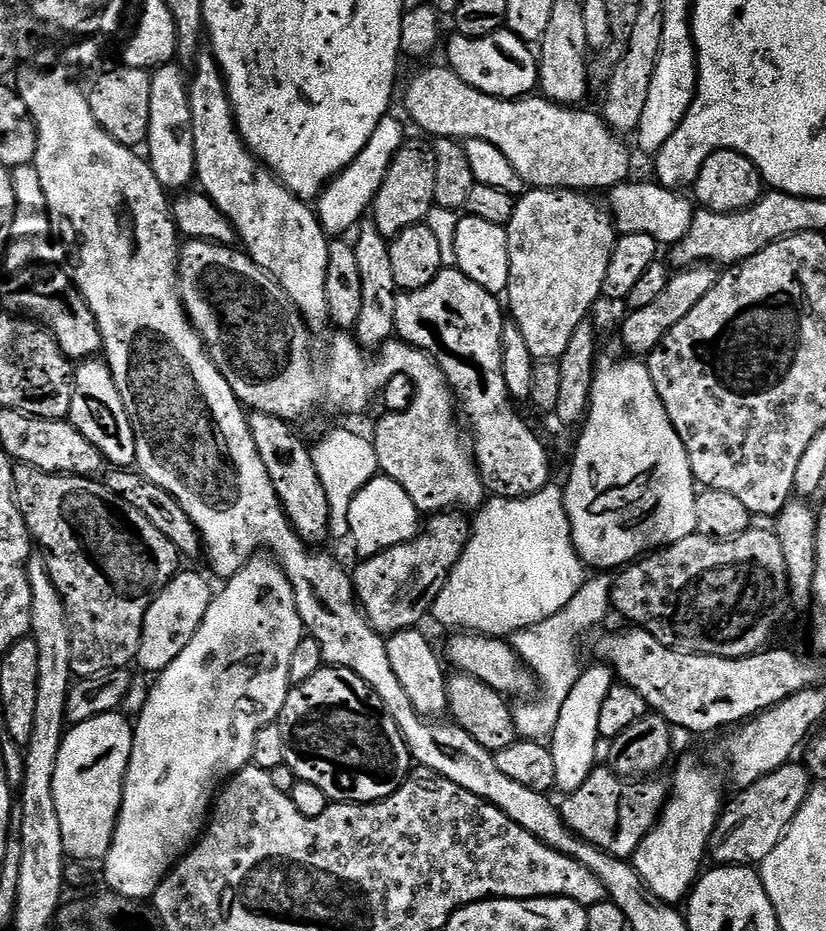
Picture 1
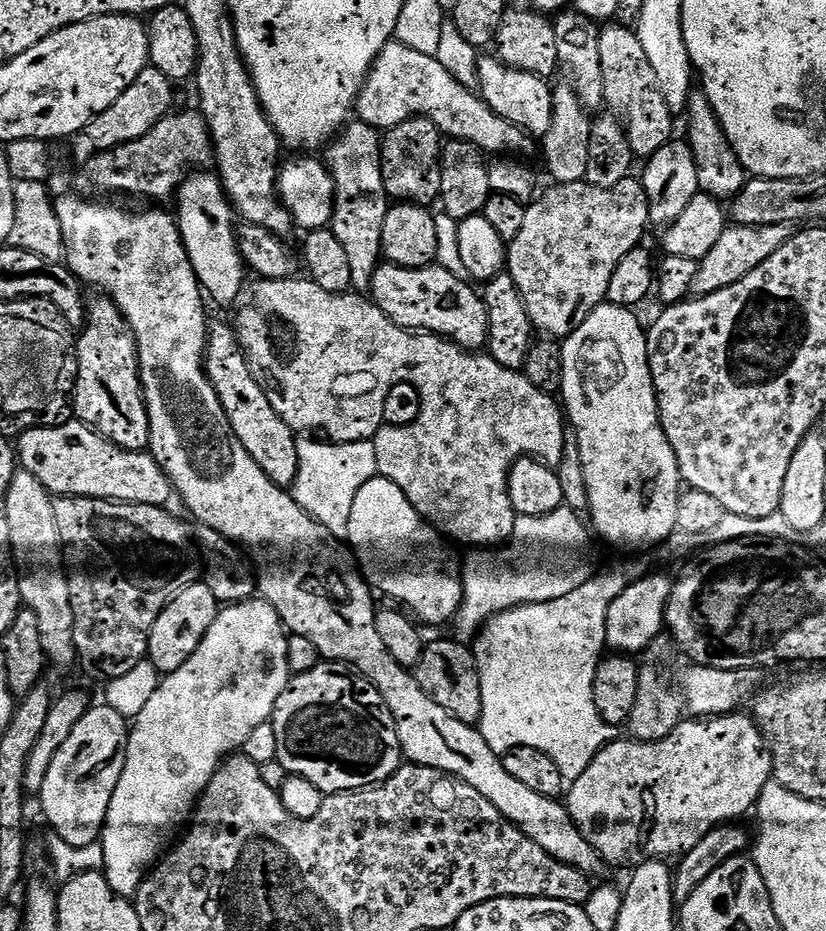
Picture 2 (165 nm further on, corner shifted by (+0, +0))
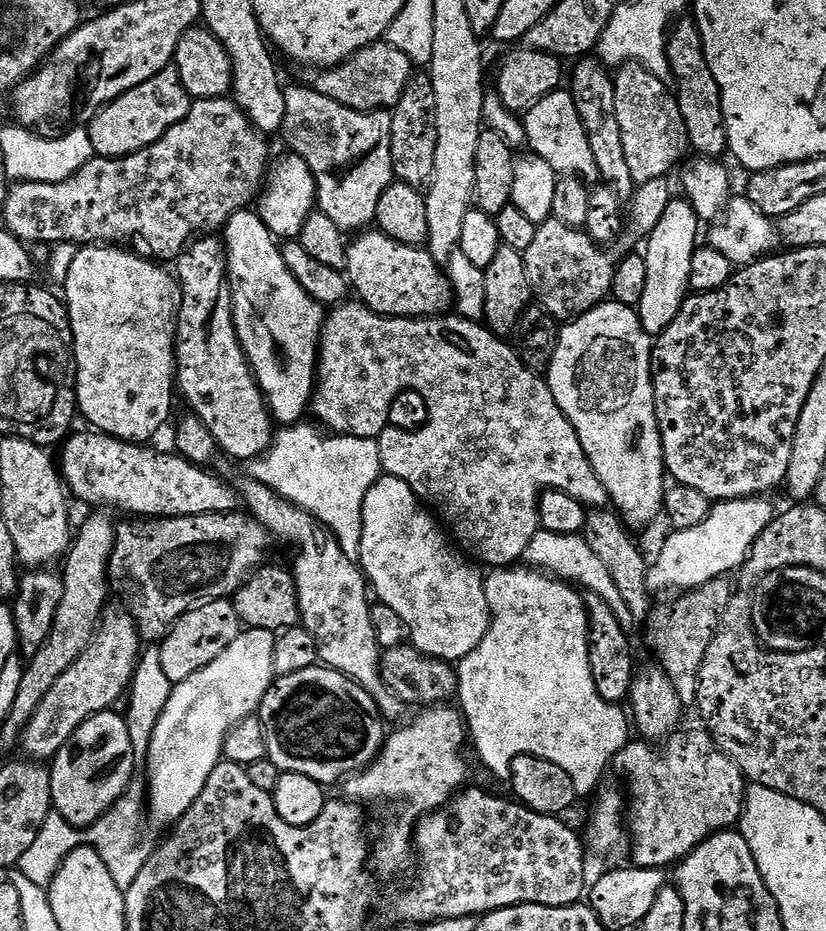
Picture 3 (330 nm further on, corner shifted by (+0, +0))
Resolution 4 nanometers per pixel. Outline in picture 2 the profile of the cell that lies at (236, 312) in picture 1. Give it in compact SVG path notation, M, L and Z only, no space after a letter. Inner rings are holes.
M293 278L291 280L262 280L257 279L256 285L247 293L246 299L239 305L240 313L234 319L236 337L240 340L240 348L244 351L246 362L250 366L250 374L262 386L262 390L270 398L274 410L286 422L293 432L308 434L310 430L322 428L326 431L325 437L331 443L349 444L350 442L371 440L375 446L375 462L377 473L385 480L394 481L399 489L410 499L411 505L418 510L441 537L449 541L457 540L460 544L473 544L476 550L484 550L489 546L500 546L503 542L511 541L516 525L517 514L510 502L508 493L508 475L516 460L523 456L535 456L537 460L543 460L545 464L553 466L560 463L562 450L564 449L564 434L566 431L566 416L562 411L555 395L538 390L534 382L530 382L523 371L506 366L498 366L494 358L487 354L481 354L476 350L459 348L451 340L435 334L421 334L416 330L400 328L386 315L383 310L372 303L367 295L357 294L349 290L330 294L330 290L322 290L314 281L307 278ZM396 371L400 371L403 384L410 384L420 391L422 398L422 410L419 411L415 424L402 427L390 427L384 424L386 397L392 389L392 374L396 378Z

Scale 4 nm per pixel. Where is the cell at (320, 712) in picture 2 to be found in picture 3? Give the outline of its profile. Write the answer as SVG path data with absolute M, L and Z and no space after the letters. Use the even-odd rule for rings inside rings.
M327 666L298 670L298 674L276 676L270 690L264 695L258 715L266 730L268 759L274 762L274 766L278 766L281 772L306 774L306 778L314 778L314 782L325 786L363 772L376 759L386 739L386 721L374 698L366 694L361 684L356 684L348 676Z

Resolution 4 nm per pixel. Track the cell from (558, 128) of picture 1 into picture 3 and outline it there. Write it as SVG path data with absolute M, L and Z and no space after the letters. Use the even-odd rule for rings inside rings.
M377 42L366 45L335 68L325 68L315 74L317 76L310 80L310 86L318 94L334 98L334 102L342 102L342 106L350 106L359 112L374 112L396 107L398 98L402 98L402 90L406 90L413 78L414 65L406 54L394 50L394 46Z

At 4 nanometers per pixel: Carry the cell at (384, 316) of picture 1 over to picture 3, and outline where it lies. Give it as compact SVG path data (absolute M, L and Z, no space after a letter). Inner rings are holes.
M311 86L285 87L284 97L286 116L282 137L284 136L285 142L288 143L287 151L291 155L301 156L314 174L319 212L326 214L326 218L331 218L334 226L338 226L338 230L342 230L345 234L356 234L367 229L375 221L378 201L382 199L382 194L394 182L390 154L391 111L359 112L350 106L342 106L342 102L334 102L334 98L318 94Z

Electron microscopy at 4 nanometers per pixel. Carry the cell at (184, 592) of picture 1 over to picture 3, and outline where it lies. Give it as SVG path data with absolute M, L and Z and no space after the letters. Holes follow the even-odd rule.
M231 599L210 600L191 608L172 625L167 636L159 641L163 673L174 686L181 684L190 678L190 674L198 674L198 670L210 666L210 662L214 662L214 658L218 658L218 654L222 654L222 650L226 650L226 646L230 646L230 642L234 642L241 631L242 625Z

